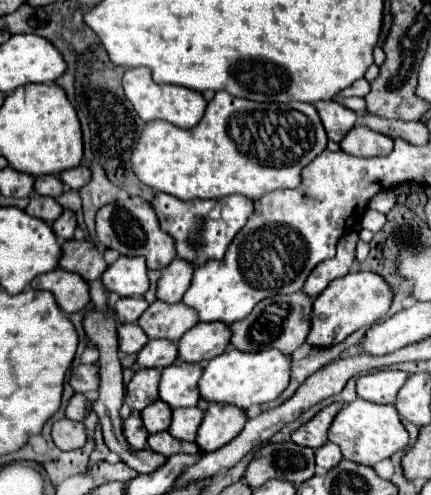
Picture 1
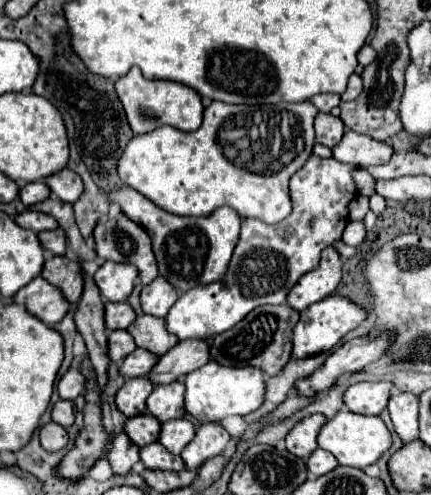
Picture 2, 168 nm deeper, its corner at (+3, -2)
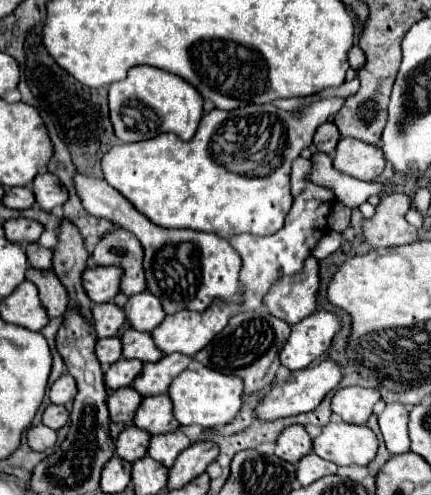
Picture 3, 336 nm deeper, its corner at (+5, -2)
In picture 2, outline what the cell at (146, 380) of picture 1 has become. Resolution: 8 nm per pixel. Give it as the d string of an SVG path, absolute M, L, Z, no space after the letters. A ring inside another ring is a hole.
M137 377L137 379L127 379L125 385L117 391L115 403L121 413L127 417L135 417L147 411L147 397L153 391L153 383L147 377Z

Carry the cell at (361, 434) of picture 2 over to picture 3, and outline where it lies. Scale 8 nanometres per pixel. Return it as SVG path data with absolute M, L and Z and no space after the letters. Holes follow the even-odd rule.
M331 421L323 427L321 435L313 439L313 453L317 453L321 459L327 459L335 465L367 465L375 459L377 453L377 437L375 433L365 425L349 425L343 421Z

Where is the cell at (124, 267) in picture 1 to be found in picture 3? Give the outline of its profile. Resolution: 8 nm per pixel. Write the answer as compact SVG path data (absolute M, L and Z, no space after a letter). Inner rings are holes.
M93 267L83 271L83 287L93 303L109 303L119 293L123 271L119 267Z

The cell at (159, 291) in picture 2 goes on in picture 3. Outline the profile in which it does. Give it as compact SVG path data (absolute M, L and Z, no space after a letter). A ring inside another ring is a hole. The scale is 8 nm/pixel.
M149 291L129 297L123 311L125 311L129 325L137 331L143 331L143 333L151 333L165 319L159 299L155 295L151 295Z

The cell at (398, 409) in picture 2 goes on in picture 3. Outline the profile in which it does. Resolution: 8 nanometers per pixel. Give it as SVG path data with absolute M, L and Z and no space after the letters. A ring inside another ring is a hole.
M389 403L379 415L379 429L385 441L385 447L391 455L401 455L409 451L407 435L407 411L401 403Z

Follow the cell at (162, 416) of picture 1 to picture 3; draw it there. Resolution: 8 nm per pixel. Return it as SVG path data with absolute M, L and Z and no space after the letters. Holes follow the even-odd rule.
M127 427L117 437L115 447L117 447L115 449L117 457L121 457L123 461L129 461L129 463L135 463L137 459L143 459L147 455L149 435L147 435L147 431L141 431L137 427Z

